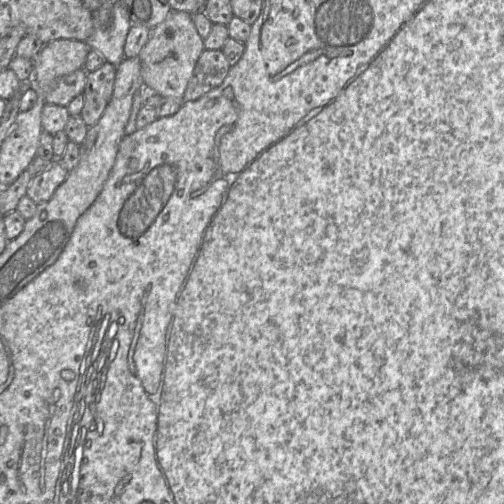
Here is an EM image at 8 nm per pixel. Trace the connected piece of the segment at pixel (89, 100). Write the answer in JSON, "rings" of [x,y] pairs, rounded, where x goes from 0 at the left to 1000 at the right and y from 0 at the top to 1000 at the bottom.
{"rings":[[[208,123],[190,141],[173,143],[159,230],[175,254],[194,244],[222,192],[230,139],[232,133]]]}

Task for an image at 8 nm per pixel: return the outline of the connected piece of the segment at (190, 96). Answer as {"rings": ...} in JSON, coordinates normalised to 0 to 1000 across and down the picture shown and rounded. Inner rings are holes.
{"rings":[[[405,99],[391,119],[369,173],[363,204],[387,200],[433,173],[456,137],[454,123],[437,99]]]}

